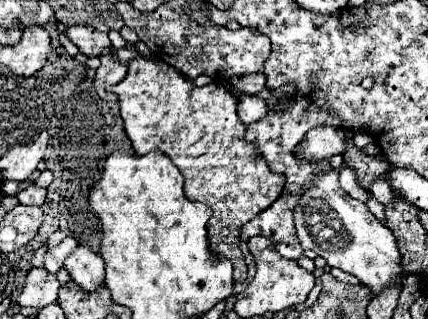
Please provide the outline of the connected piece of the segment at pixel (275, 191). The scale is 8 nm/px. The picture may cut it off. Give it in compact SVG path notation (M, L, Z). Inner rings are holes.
M138 55L128 63L128 75L124 81L108 89L110 93L118 95L120 113L124 119L124 129L128 139L132 141L134 153L138 157L150 153L150 151L162 151L172 159L172 163L180 169L184 175L184 195L186 199L202 201L212 207L212 217L208 221L208 239L210 249L218 255L224 255L234 265L234 279L244 281L248 275L248 267L240 249L240 229L246 221L256 217L260 211L268 209L282 193L284 189L284 175L272 173L266 163L262 163L262 157L256 155L254 145L246 143L244 133L246 125L240 123L236 115L238 99L228 93L220 83L210 83L206 87L196 87L186 79L178 69L170 67L166 62L158 58L149 58Z

